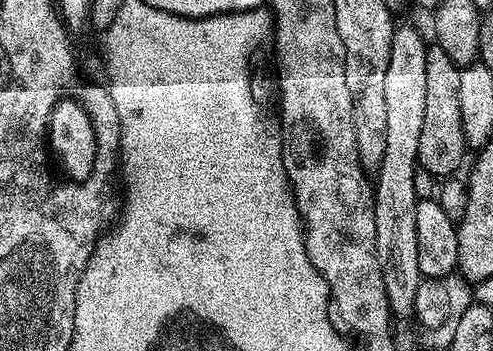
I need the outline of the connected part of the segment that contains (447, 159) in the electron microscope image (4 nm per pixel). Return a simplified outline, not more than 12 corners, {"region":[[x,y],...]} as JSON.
{"region":[[426,51],[417,165],[450,176],[468,151],[462,70]]}

